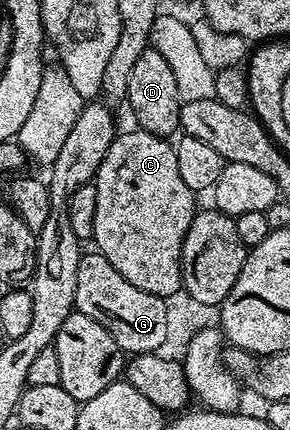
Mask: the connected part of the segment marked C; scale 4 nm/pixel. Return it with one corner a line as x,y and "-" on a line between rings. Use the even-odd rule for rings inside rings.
131,129
125,134
117,133
96,173
91,241
96,242
98,253
110,260
134,288
168,300
171,294
179,295
184,285
180,257
190,220
194,220
198,209
197,195
186,188
178,173
175,145
167,137

